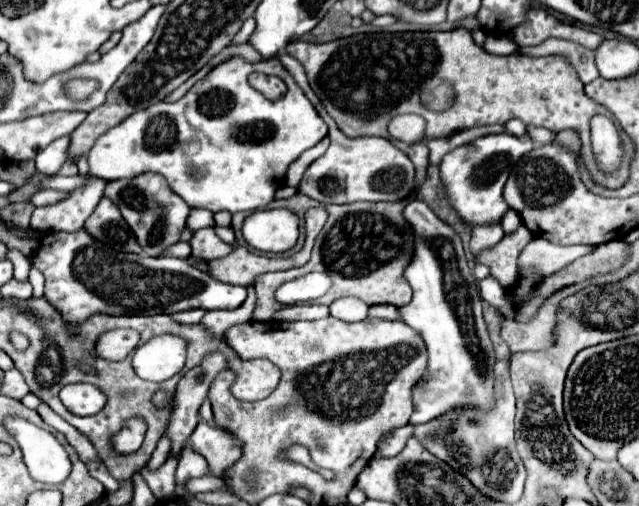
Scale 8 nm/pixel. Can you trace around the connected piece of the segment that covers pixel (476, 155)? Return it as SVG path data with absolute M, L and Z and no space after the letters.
M490 134L476 138L470 144L458 146L452 152L448 152L440 162L440 180L448 198L448 204L458 214L458 218L468 226L490 226L498 224L504 214L510 210L506 200L502 198L504 182L520 156L530 152L532 140L518 138L512 134Z

